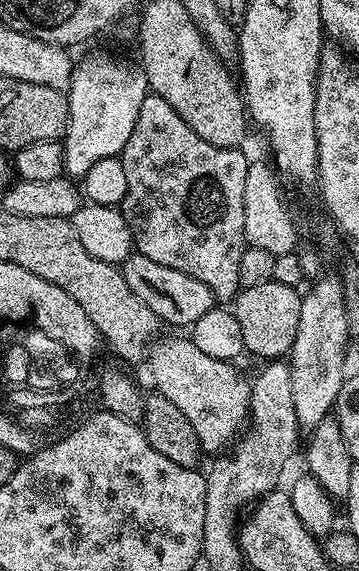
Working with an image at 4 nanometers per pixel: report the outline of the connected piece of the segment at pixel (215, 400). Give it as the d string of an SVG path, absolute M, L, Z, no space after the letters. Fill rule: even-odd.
M189 337L156 342L149 355L154 390L169 397L197 432L197 441L204 453L211 457L226 452L236 442L239 430L251 414L251 383L235 368L234 362L208 357L193 345Z

